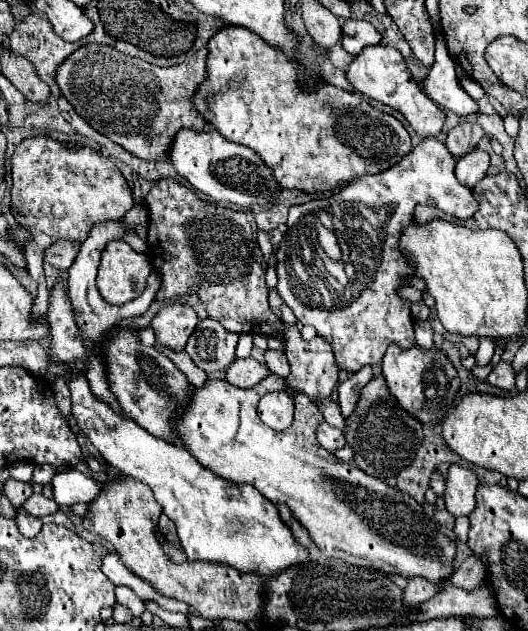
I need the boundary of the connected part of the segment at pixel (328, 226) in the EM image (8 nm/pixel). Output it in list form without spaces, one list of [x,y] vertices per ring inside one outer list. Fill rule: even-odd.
[[[425,138],[395,166],[373,176],[357,178],[329,198],[313,200],[301,206],[291,206],[287,218],[287,232],[283,234],[283,240],[275,254],[277,258],[275,270],[279,278],[277,292],[283,298],[283,302],[293,310],[299,324],[313,326],[317,336],[331,344],[339,370],[357,372],[365,364],[379,366],[383,352],[387,350],[389,344],[397,344],[403,350],[413,348],[417,344],[413,332],[415,320],[409,310],[411,302],[403,300],[397,294],[397,290],[401,286],[407,286],[409,278],[415,276],[413,264],[405,258],[405,254],[399,248],[399,236],[409,226],[409,222],[413,222],[413,212],[417,204],[435,206],[447,214],[453,214],[453,218],[459,220],[471,218],[475,214],[479,204],[473,198],[471,188],[457,182],[453,170],[455,170],[455,158],[449,154],[447,146],[435,138]],[[355,202],[367,206],[369,210],[383,208],[385,218],[367,218],[367,208],[355,208]],[[319,246],[329,258],[321,258]]]

